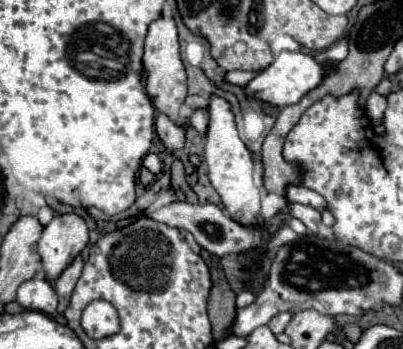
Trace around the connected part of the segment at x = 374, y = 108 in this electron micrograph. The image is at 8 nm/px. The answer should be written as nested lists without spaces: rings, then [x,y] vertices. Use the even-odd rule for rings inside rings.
[[[372,92],[370,98],[368,98],[368,104],[366,104],[366,114],[370,118],[370,124],[372,128],[376,130],[376,134],[384,136],[384,110],[386,110],[386,98]]]

